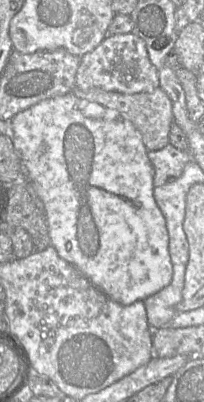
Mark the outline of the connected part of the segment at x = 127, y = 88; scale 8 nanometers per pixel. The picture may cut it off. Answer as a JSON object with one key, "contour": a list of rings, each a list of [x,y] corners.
{"contour":[[[134,32],[105,39],[92,51],[81,56],[75,88],[102,89],[123,94],[149,93],[159,87],[159,70],[150,61],[145,41]]]}

